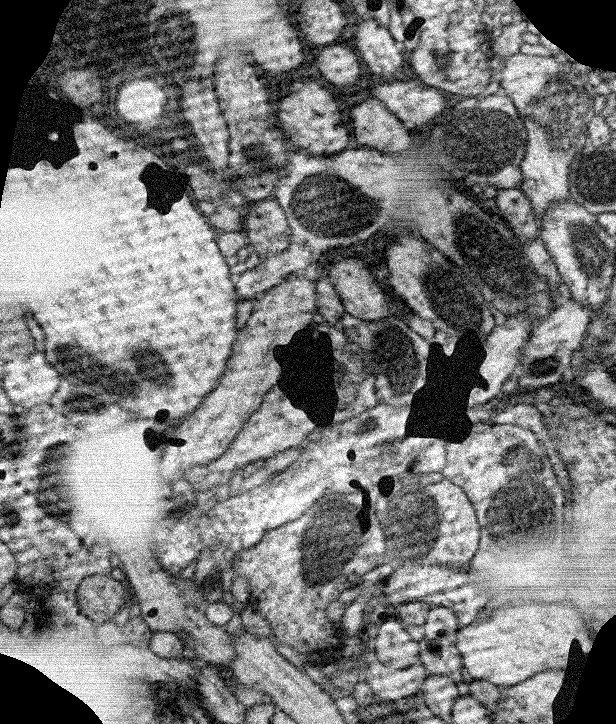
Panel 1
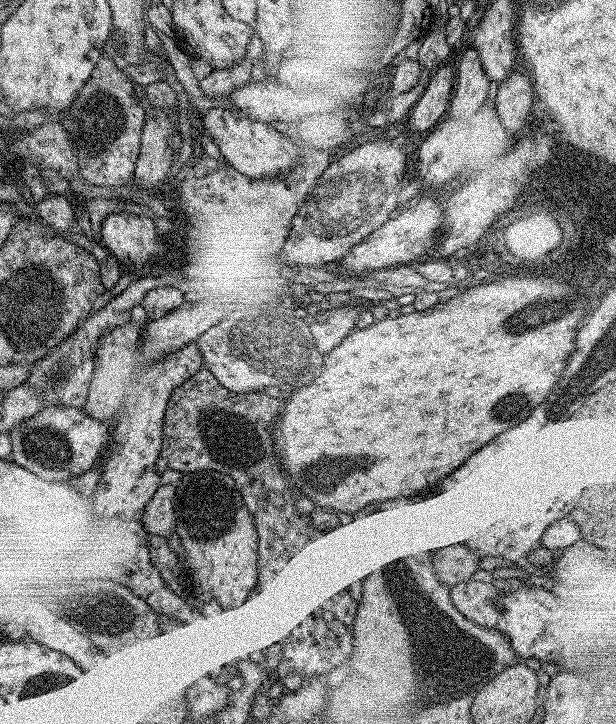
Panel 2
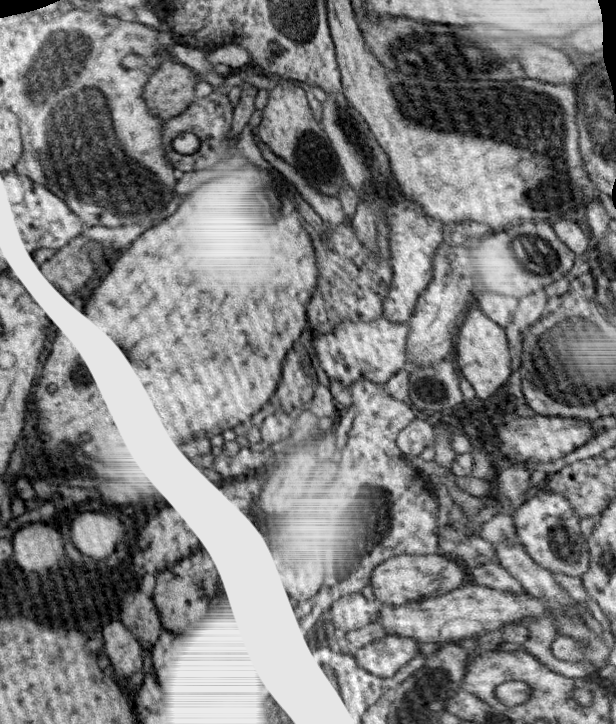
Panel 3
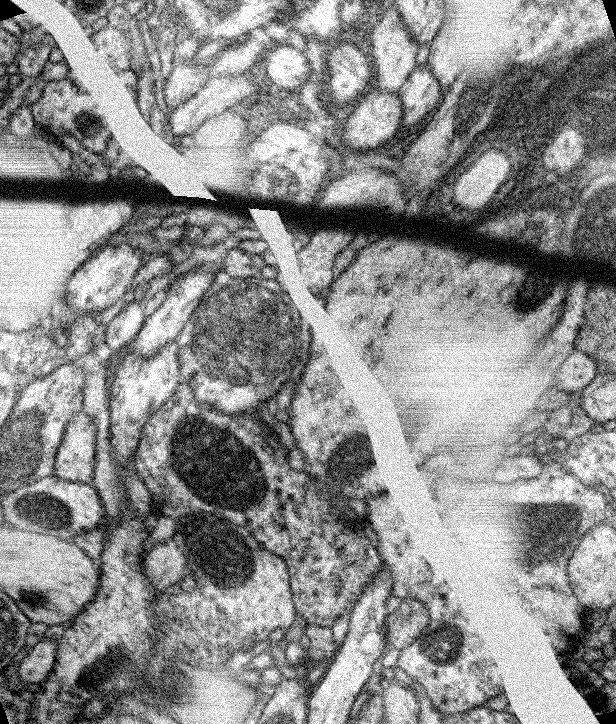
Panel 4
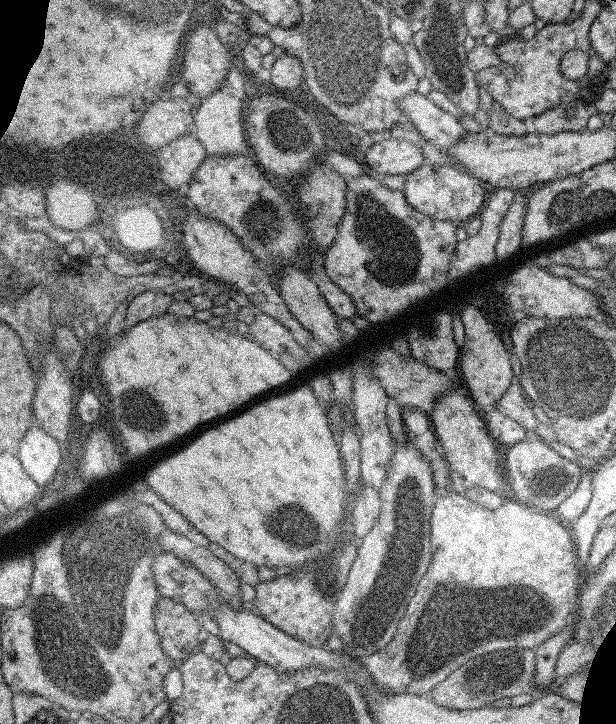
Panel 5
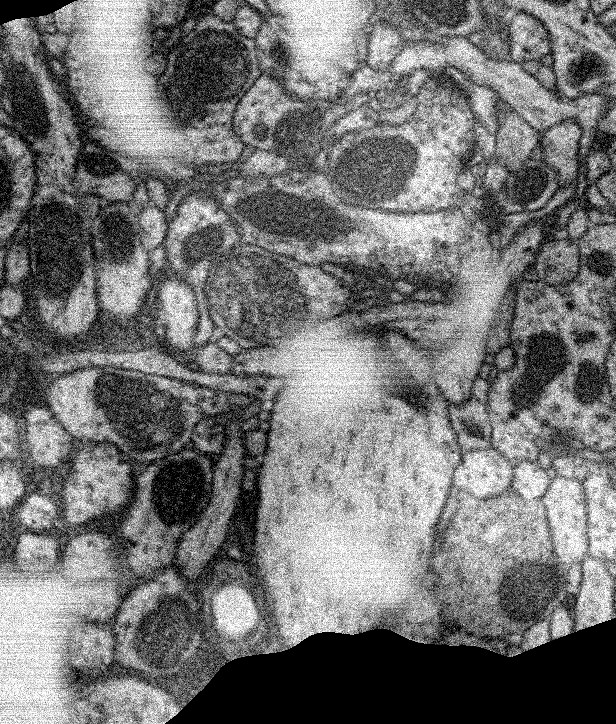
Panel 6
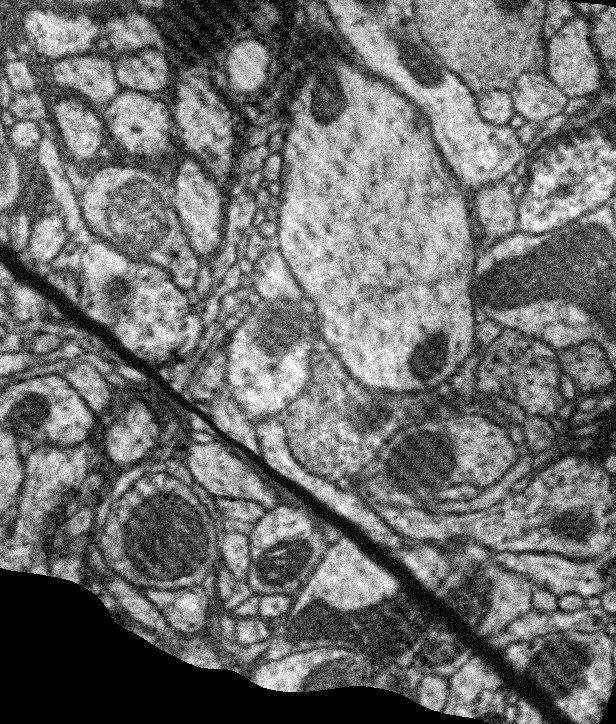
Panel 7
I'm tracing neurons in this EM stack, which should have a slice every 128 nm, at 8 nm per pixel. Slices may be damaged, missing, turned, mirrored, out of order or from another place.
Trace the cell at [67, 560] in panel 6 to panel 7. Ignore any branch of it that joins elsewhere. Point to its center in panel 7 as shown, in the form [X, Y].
[140, 122]

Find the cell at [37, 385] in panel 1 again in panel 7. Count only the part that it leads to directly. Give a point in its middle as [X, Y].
[495, 109]

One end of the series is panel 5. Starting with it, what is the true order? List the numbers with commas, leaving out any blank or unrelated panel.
5, 3, 7, 2, 4, 6, 1

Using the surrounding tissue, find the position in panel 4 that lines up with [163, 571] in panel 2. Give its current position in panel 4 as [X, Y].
[210, 634]

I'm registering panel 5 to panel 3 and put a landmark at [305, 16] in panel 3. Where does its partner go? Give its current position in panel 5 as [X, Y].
[338, 715]

